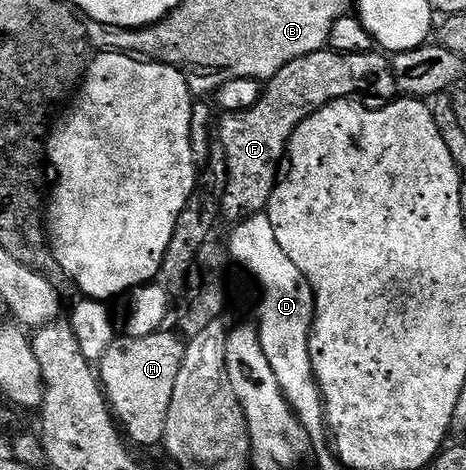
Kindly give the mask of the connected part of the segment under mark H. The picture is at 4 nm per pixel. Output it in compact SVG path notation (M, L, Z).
M164 333L139 338L115 337L100 361L100 381L106 401L125 437L135 447L154 446L157 442L159 445L166 437L168 404L172 404L176 376L186 355L186 342L177 333Z

